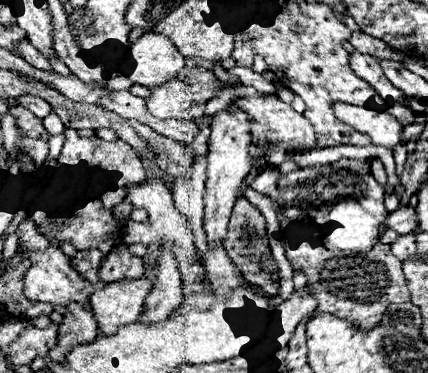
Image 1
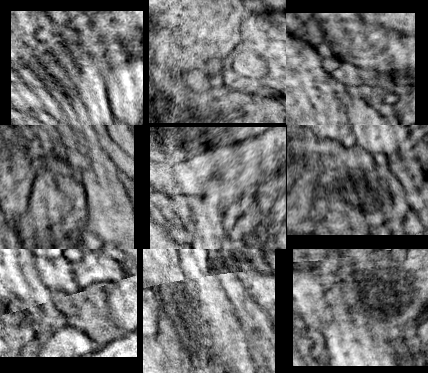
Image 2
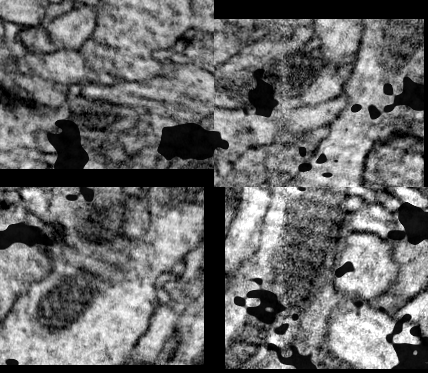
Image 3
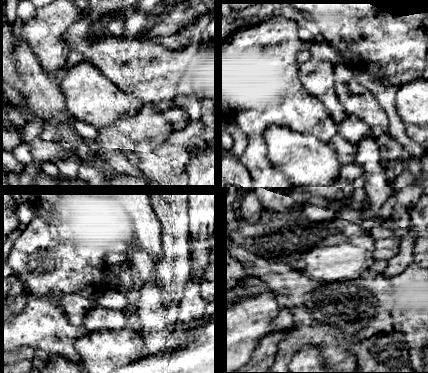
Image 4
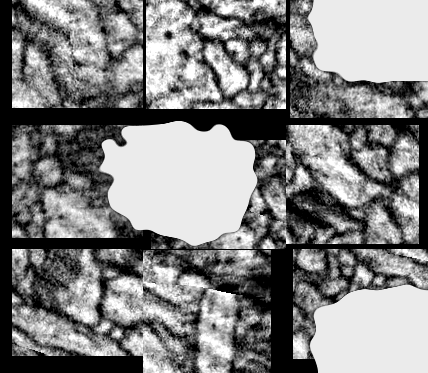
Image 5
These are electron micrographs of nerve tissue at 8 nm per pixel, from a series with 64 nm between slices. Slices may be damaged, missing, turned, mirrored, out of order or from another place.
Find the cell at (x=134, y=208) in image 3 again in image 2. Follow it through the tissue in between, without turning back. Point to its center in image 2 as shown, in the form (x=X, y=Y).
(x=340, y=298)

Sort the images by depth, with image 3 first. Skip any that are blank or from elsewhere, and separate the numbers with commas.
3, 2, 5, 1, 4

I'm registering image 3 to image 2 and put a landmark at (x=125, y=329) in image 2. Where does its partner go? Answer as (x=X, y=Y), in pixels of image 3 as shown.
(x=371, y=297)

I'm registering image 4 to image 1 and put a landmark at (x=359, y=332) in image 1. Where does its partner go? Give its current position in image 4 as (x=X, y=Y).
(x=344, y=365)

